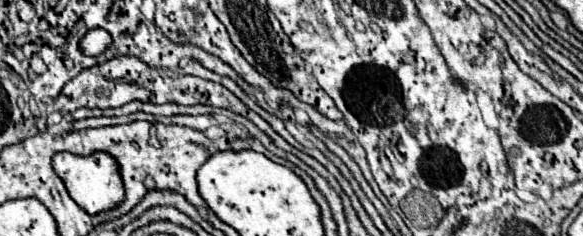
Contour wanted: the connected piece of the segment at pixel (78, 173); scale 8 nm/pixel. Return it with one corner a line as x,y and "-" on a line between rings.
97,151
89,157
81,157
81,155
73,155
73,153
57,153
53,157
53,169
65,183
73,201
77,201
77,205
81,205
81,209
85,209
89,215
97,215
101,211
113,209
125,197
117,161
113,155
109,155
105,151

